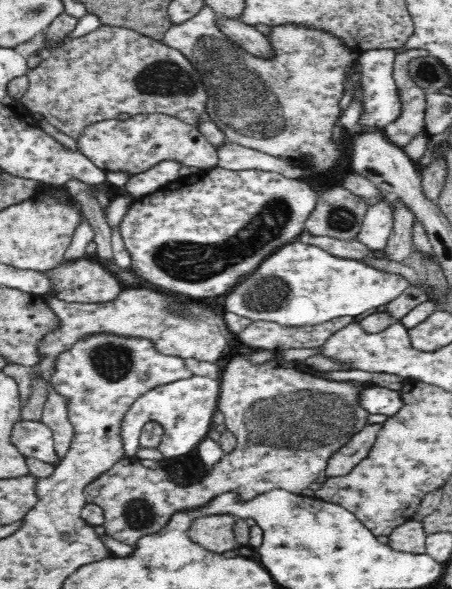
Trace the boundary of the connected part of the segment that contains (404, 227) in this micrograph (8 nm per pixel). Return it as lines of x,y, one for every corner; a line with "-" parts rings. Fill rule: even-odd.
395,199
393,212
393,228
387,239
387,244
382,250
382,254
384,254
382,257
401,263
414,250
412,244
412,224
418,220
398,199

